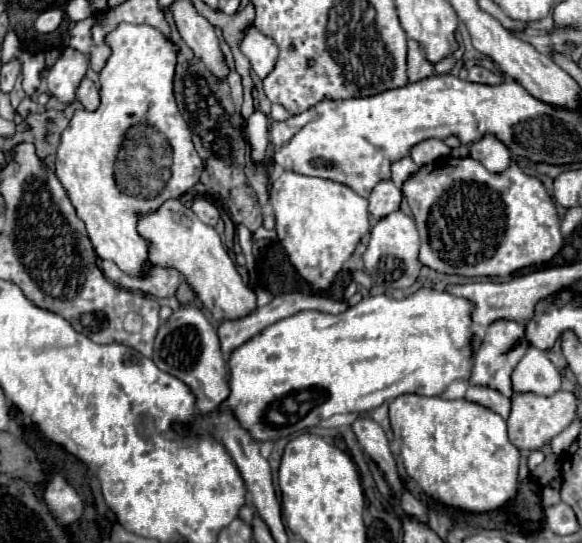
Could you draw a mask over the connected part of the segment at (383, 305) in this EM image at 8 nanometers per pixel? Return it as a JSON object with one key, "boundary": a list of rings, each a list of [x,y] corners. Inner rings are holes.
{"boundary":[[[420,289],[400,301],[388,295],[368,295],[338,315],[300,311],[266,327],[230,355],[230,397],[222,405],[234,411],[252,439],[278,441],[300,429],[314,427],[320,417],[364,413],[404,393],[440,395],[454,379],[470,377],[470,311],[470,301],[434,289]]]}

